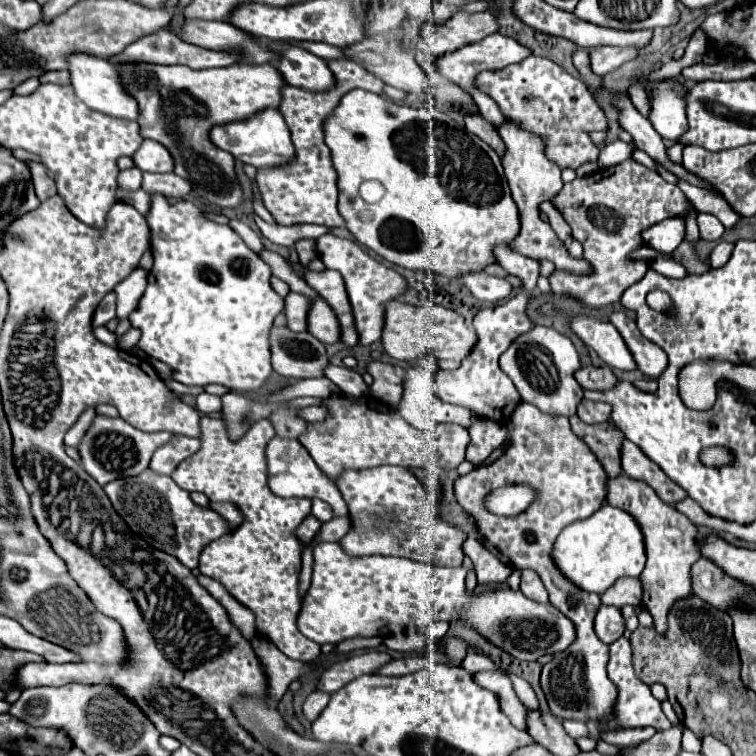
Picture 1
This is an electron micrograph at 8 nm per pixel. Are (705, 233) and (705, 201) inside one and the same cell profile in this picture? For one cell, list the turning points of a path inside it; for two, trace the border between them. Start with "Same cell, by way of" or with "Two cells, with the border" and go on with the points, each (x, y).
Two cells, with the border (698, 212), (711, 213), (712, 215), (715, 215), (717, 219), (719, 219), (719, 221), (721, 221), (721, 223), (724, 225), (725, 229)

